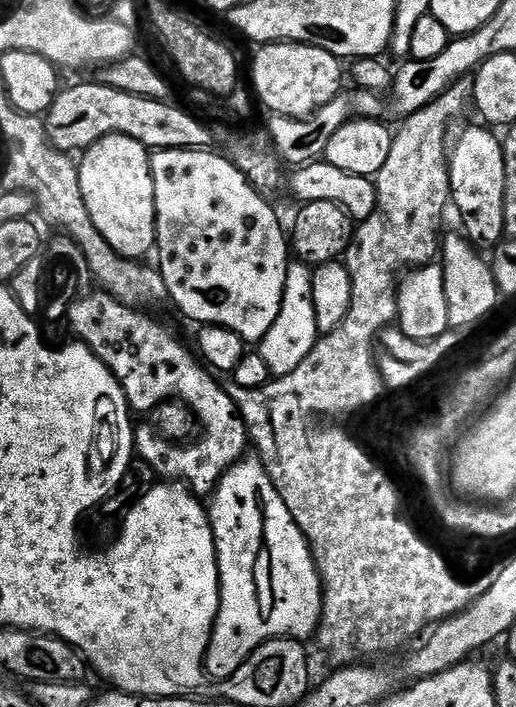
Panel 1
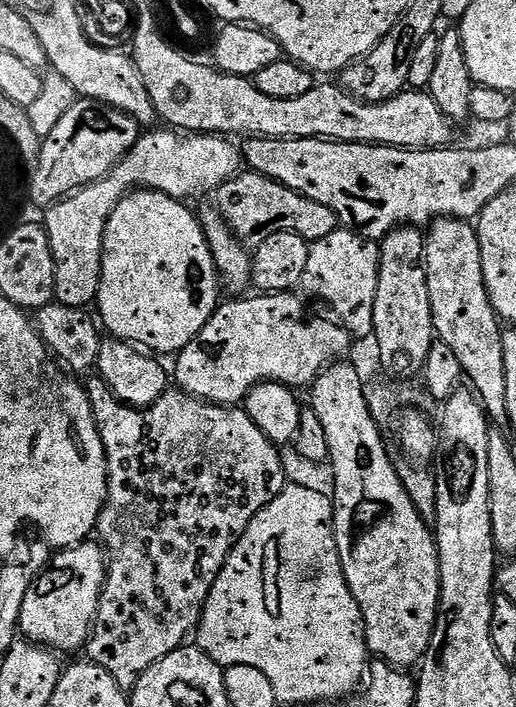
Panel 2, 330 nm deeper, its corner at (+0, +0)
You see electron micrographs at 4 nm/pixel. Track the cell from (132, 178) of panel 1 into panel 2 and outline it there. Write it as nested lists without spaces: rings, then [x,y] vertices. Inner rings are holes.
[[[137,190],[128,193],[118,206],[114,206],[106,226],[100,293],[95,298],[95,303],[100,304],[99,319],[107,331],[108,328],[112,331],[109,333],[115,339],[127,341],[152,354],[179,354],[202,326],[210,322],[222,300],[220,273],[216,270],[201,217],[195,216],[188,206],[185,201],[176,200],[165,192]]]

